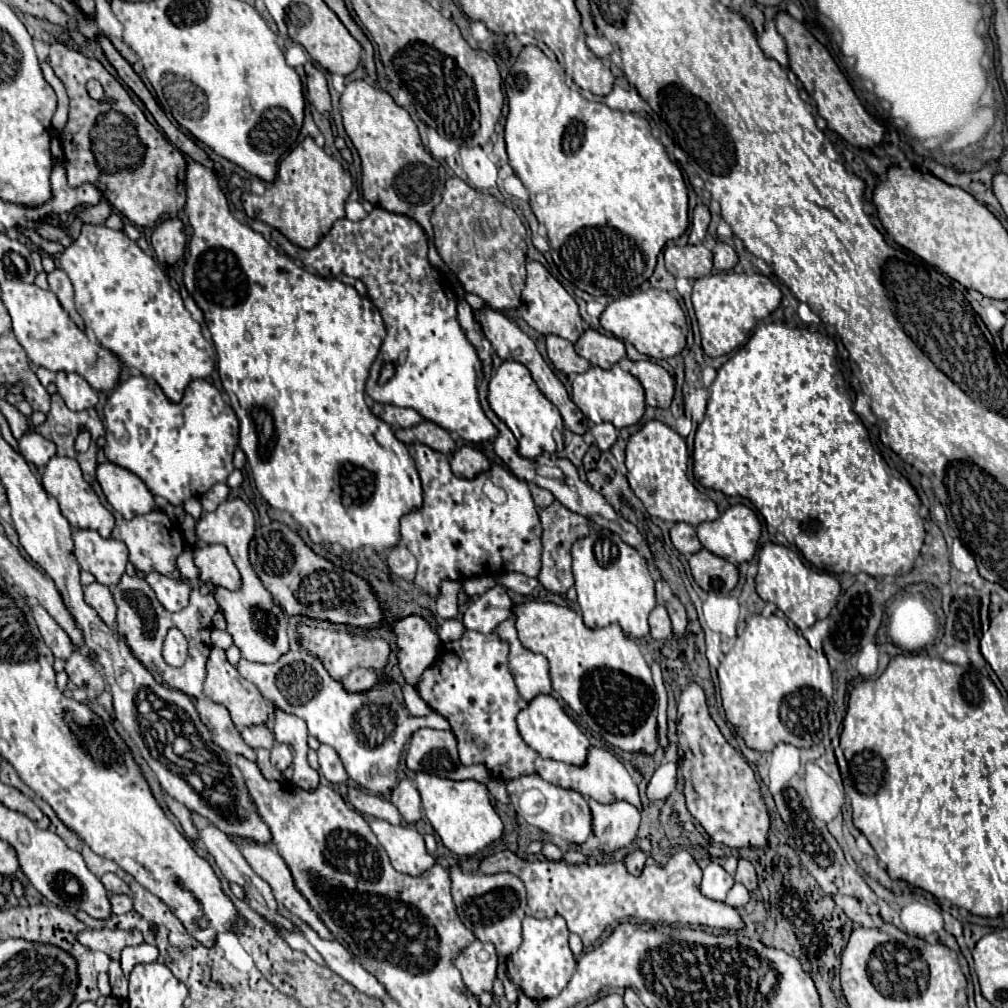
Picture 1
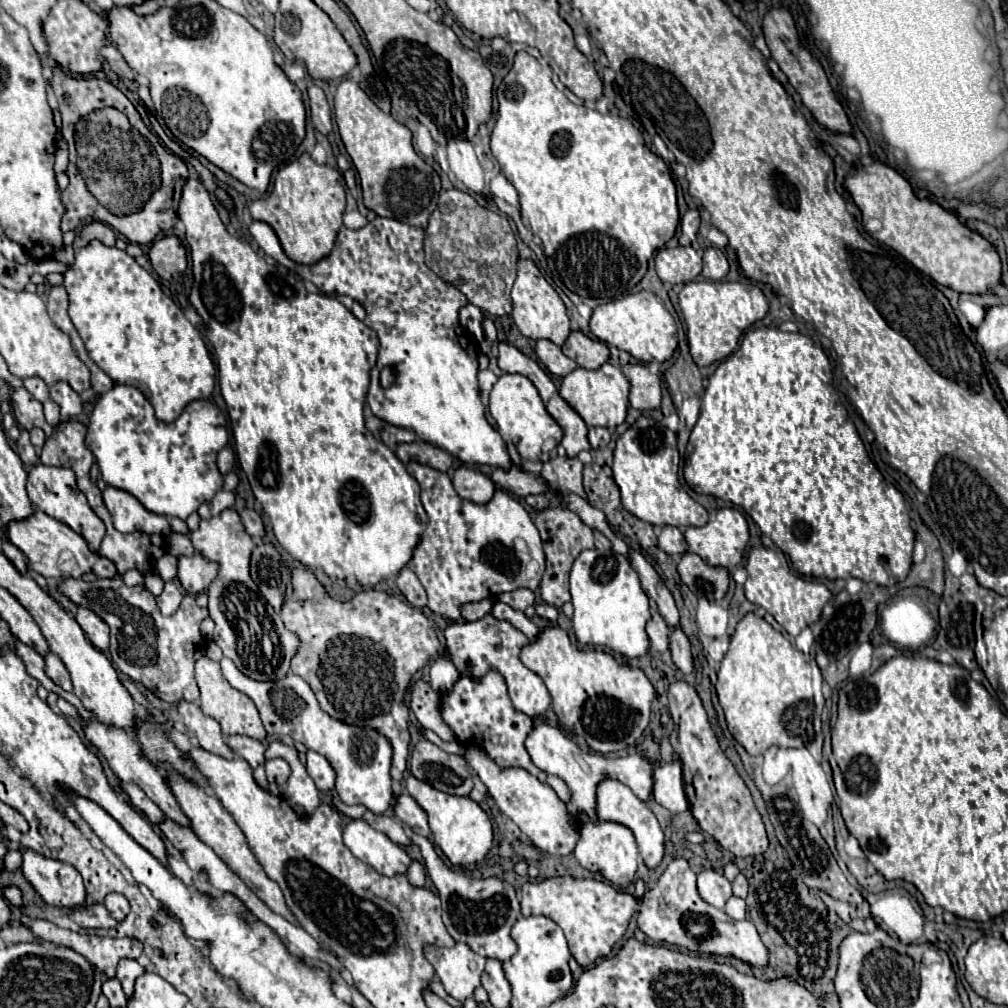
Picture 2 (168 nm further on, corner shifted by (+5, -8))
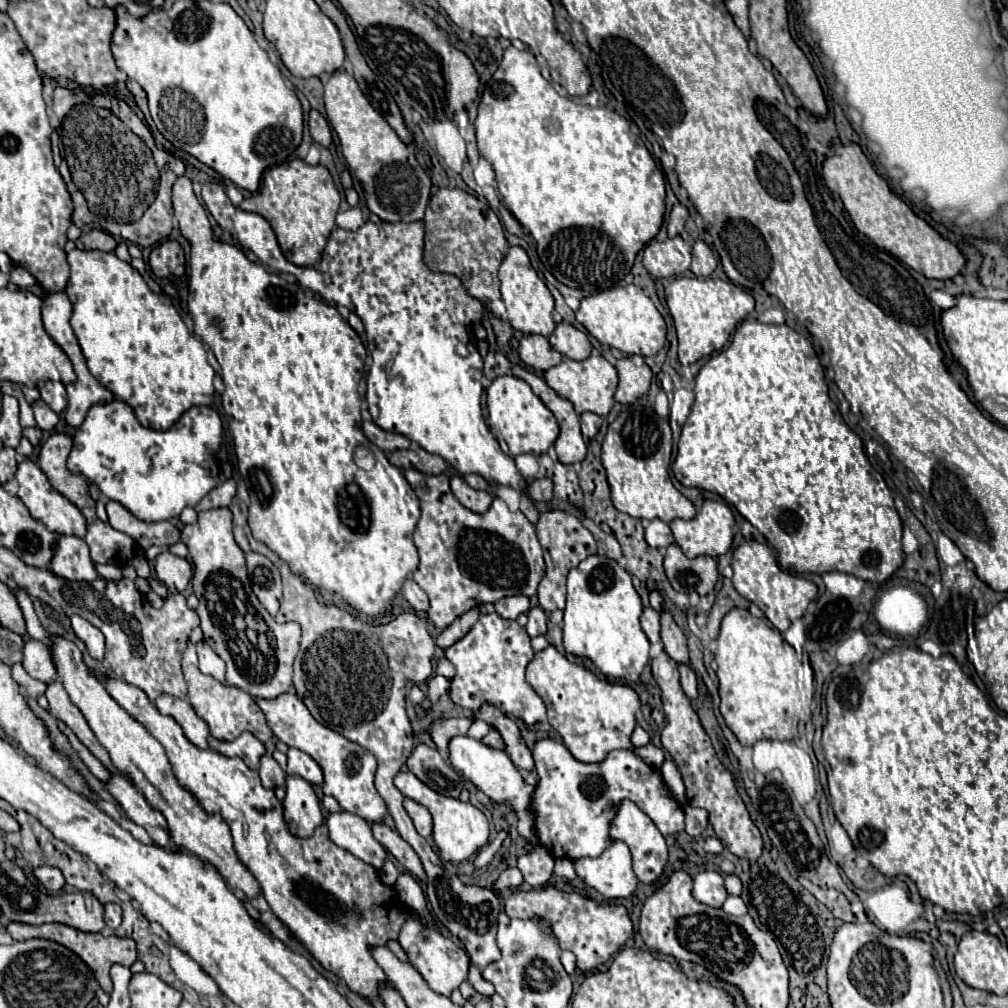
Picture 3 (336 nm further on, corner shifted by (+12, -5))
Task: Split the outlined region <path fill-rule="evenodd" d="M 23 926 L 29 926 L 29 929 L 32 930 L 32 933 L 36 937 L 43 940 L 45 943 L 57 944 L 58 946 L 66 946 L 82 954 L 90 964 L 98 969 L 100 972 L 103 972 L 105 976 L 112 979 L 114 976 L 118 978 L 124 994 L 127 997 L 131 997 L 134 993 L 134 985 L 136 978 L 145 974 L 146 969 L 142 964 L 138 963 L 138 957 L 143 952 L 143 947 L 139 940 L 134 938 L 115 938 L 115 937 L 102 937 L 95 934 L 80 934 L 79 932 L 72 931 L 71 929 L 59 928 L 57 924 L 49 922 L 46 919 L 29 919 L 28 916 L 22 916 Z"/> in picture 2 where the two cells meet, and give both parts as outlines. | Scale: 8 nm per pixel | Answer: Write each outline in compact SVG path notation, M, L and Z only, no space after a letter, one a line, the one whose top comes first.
M22 916L22 924L23 926L29 926L32 933L40 938L40 940L43 940L43 942L57 944L58 946L66 946L66 948L70 948L78 952L78 954L82 954L90 964L93 964L96 969L103 972L105 976L110 979L116 975L118 961L123 960L123 958L138 959L143 952L141 943L134 938L109 938L97 936L95 934L80 934L71 929L59 928L57 924L49 922L49 920L29 919L28 916Z
M123 958L123 960L118 961L116 978L124 990L124 994L127 997L131 997L134 993L134 985L136 978L145 974L146 969L142 964L138 963L137 959Z

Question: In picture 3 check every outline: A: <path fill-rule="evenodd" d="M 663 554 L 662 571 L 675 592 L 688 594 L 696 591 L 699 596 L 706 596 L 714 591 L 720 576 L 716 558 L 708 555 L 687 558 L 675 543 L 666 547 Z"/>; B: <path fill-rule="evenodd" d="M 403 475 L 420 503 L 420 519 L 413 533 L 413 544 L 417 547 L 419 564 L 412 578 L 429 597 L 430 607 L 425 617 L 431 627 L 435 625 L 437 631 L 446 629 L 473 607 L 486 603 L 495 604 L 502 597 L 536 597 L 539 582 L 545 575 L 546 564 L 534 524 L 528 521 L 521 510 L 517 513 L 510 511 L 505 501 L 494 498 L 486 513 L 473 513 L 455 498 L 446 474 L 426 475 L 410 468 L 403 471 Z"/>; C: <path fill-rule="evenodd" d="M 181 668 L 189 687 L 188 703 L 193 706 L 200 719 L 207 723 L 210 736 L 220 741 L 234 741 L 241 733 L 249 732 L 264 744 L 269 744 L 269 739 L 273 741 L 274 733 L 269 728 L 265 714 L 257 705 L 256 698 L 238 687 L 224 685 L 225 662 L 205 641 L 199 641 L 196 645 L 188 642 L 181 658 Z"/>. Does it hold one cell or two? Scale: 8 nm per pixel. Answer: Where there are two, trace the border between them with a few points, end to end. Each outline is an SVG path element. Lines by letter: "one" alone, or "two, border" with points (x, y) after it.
A: one
B: one
C: two, border (196, 645), (195, 651), (198, 668), (203, 673), (208, 673), (216, 680), (223, 682)

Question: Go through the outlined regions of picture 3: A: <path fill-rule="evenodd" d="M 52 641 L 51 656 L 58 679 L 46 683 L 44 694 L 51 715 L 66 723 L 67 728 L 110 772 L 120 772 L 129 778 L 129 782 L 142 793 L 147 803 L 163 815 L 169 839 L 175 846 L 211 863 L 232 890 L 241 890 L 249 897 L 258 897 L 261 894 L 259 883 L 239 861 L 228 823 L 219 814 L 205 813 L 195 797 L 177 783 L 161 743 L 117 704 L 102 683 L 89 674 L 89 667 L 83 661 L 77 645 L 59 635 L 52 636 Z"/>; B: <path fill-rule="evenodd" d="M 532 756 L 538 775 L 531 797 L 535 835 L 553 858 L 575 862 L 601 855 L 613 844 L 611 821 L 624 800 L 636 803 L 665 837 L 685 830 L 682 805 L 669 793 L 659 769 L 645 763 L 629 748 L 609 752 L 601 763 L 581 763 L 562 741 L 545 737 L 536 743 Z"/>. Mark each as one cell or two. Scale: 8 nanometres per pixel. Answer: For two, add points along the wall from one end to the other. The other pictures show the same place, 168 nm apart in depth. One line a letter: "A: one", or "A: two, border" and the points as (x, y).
A: two, border (58, 677), (70, 700), (84, 716), (96, 740), (105, 749), (117, 771)
B: one

